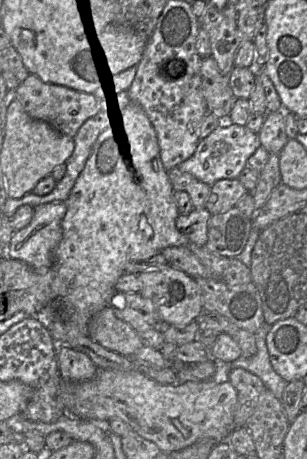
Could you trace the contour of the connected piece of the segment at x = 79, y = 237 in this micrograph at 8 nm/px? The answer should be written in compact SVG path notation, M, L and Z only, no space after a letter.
M137 101L128 112L102 131L95 141L84 169L77 178L66 200L67 211L62 220L62 239L54 251L52 270L55 278L51 284L53 300L36 317L50 332L59 346L78 349L79 340L89 336L90 320L103 308L110 306L116 292L115 284L124 274L127 263L143 260L171 246L185 246L199 261L220 278L231 258L210 252L205 246L192 244L176 228L179 215L174 189L168 171L164 168L157 133L143 106Z

